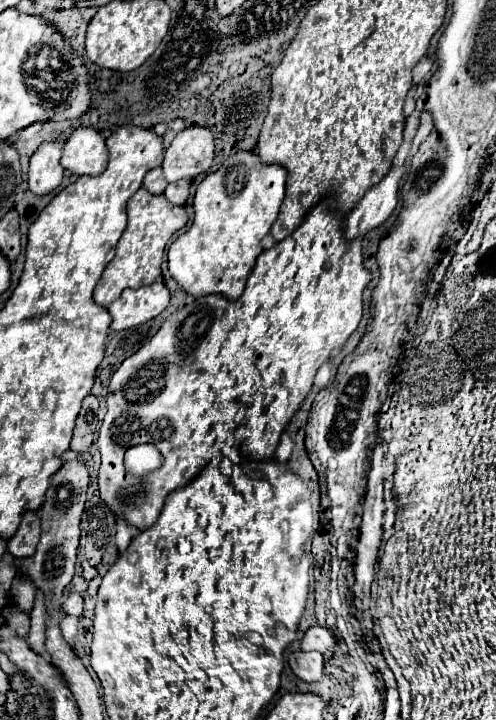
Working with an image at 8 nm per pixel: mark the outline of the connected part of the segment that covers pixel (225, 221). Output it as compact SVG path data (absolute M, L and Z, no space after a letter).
M236 151L232 153L224 165L206 175L194 193L194 221L188 231L174 239L168 251L168 271L178 281L178 285L194 295L208 295L208 293L222 293L228 299L238 299L244 291L246 279L256 263L256 257L264 251L262 239L270 233L272 223L276 221L280 203L284 199L284 183L286 171L280 165L266 165L260 161L256 151Z

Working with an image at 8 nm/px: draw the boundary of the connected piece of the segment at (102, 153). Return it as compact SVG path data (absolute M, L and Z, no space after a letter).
M92 127L76 129L64 149L62 149L62 167L74 175L98 175L108 165L108 147L104 137Z

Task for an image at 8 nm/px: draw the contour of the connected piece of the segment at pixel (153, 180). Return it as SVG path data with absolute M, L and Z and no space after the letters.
M160 167L148 171L146 177L144 177L144 189L150 191L150 193L164 193L166 185L168 185L168 183L166 183L166 179L164 179Z

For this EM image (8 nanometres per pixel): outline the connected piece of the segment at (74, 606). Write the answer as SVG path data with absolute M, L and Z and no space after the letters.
M70 593L66 597L66 601L62 603L62 609L68 613L68 615L76 615L80 617L82 615L82 597L78 593Z

